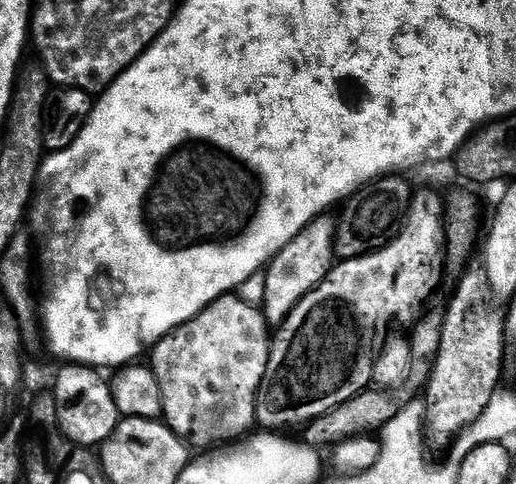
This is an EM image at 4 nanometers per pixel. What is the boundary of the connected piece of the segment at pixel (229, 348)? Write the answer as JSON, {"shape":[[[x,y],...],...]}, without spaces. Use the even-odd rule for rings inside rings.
{"shape":[[[231,293],[221,295],[196,317],[174,331],[169,331],[163,339],[153,344],[152,366],[156,381],[160,381],[164,422],[191,448],[214,449],[219,445],[233,444],[251,430],[250,426],[255,426],[254,410],[258,390],[262,387],[262,378],[266,375],[266,366],[270,360],[271,340],[268,331],[266,335],[266,325],[267,320],[257,306]]]}

